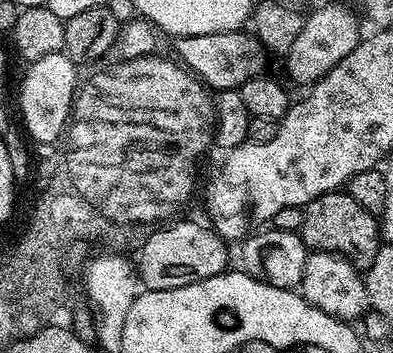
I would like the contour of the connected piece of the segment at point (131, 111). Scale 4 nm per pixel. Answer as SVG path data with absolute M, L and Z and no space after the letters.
M162 55L140 56L137 59L124 60L121 63L108 65L93 75L87 83L80 85L77 95L74 97L73 111L69 125L73 127L72 134L72 172L75 181L81 183L83 194L89 195L89 199L101 205L109 216L119 220L147 220L163 216L167 212L178 215L185 203L193 196L193 187L197 184L197 163L200 162L207 148L212 147L216 131L216 107L214 99L206 85L187 68L177 63L174 59L167 60Z

